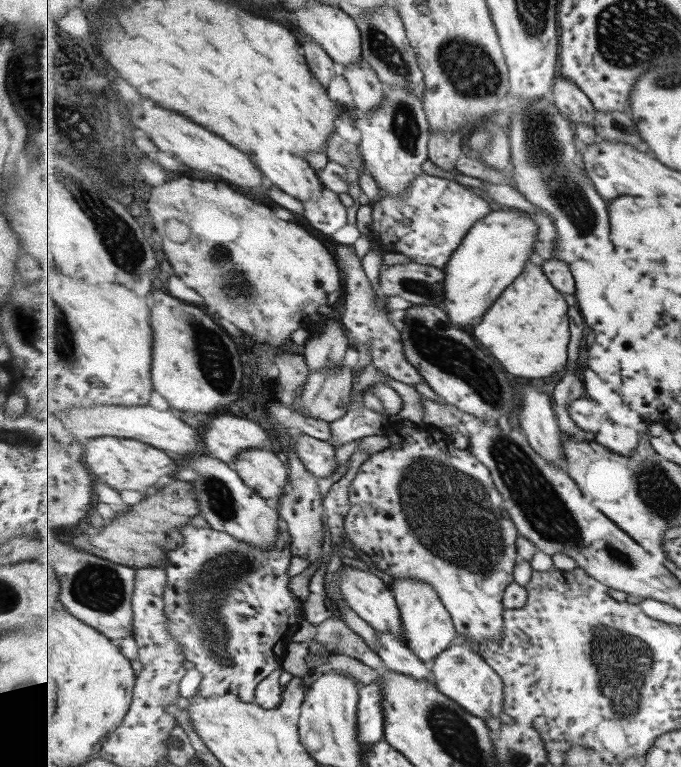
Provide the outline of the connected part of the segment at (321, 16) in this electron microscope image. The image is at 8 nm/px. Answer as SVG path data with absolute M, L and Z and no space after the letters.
M313 1L306 7L294 11L300 28L312 40L317 41L332 57L342 65L350 65L357 61L363 61L361 33L354 21L354 17L347 14L341 7L323 4Z

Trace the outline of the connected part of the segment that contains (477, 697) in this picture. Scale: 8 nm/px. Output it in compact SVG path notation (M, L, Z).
M452 645L448 651L438 655L432 668L433 675L437 679L436 685L441 692L455 700L467 712L482 719L499 717L505 713L504 681L492 666L480 656L475 654L469 646Z

